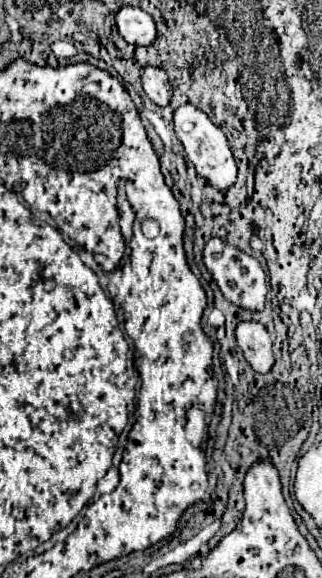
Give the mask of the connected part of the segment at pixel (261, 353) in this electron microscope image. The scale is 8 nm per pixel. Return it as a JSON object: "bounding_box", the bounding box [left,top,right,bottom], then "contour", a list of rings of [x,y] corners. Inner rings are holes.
{"bounding_box":[236,321,274,373],"contour":[[[242,321],[236,327],[236,343],[244,353],[244,359],[256,373],[268,373],[274,365],[272,337],[264,325],[256,321]]]}

